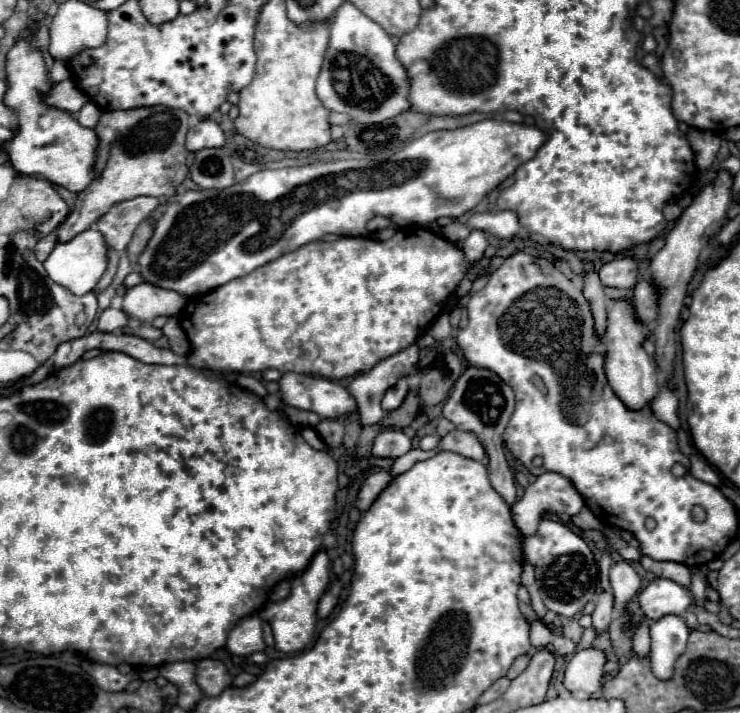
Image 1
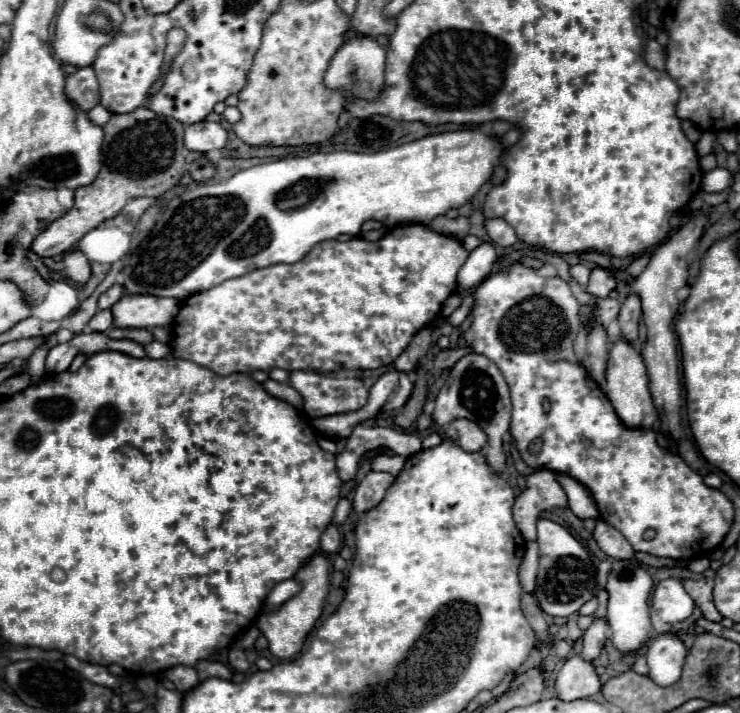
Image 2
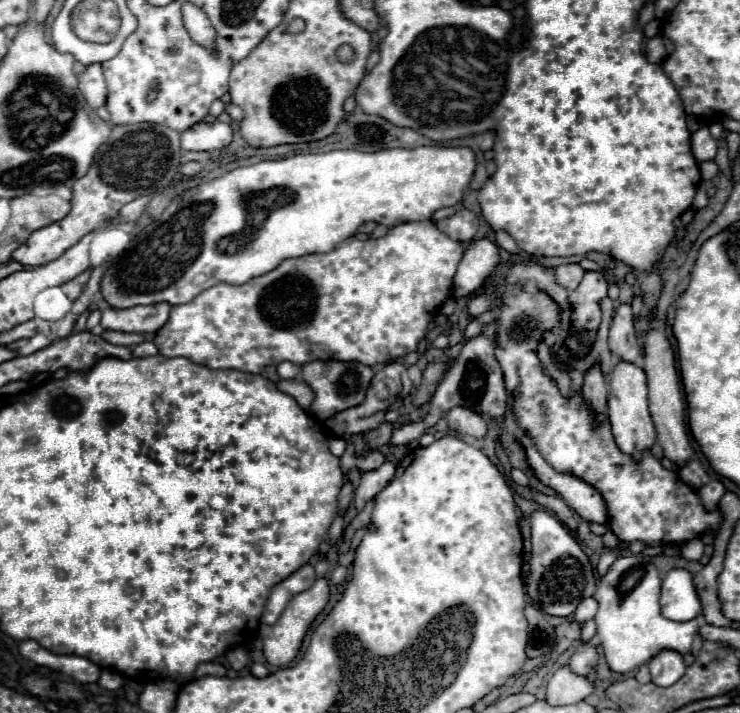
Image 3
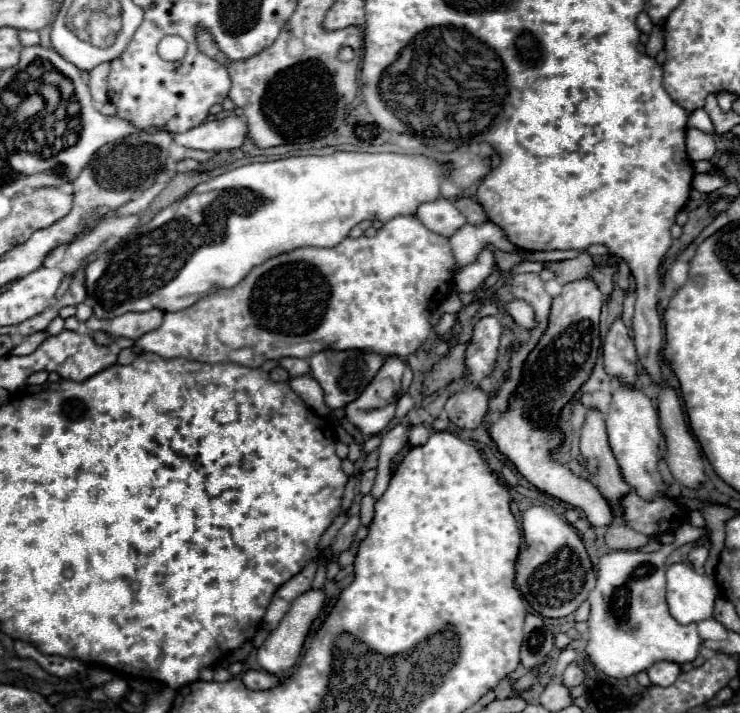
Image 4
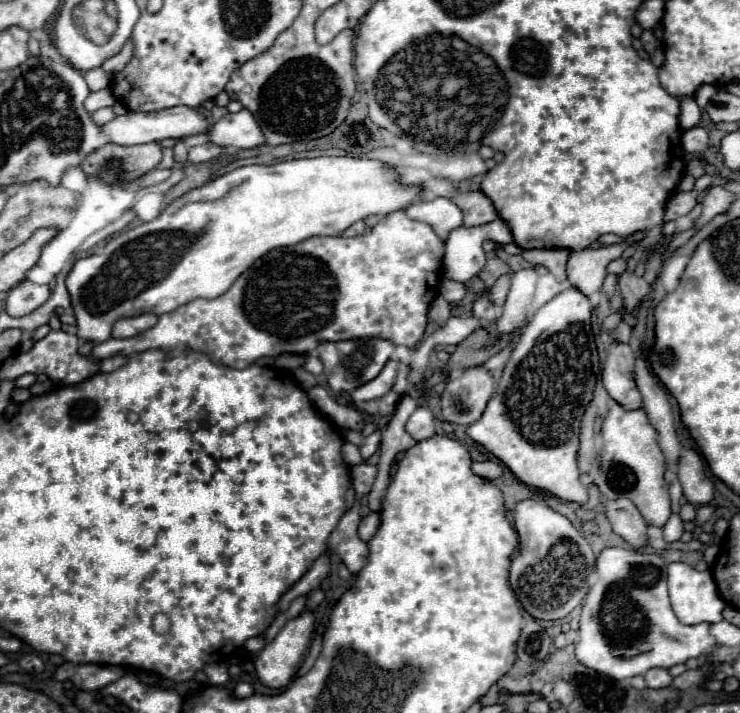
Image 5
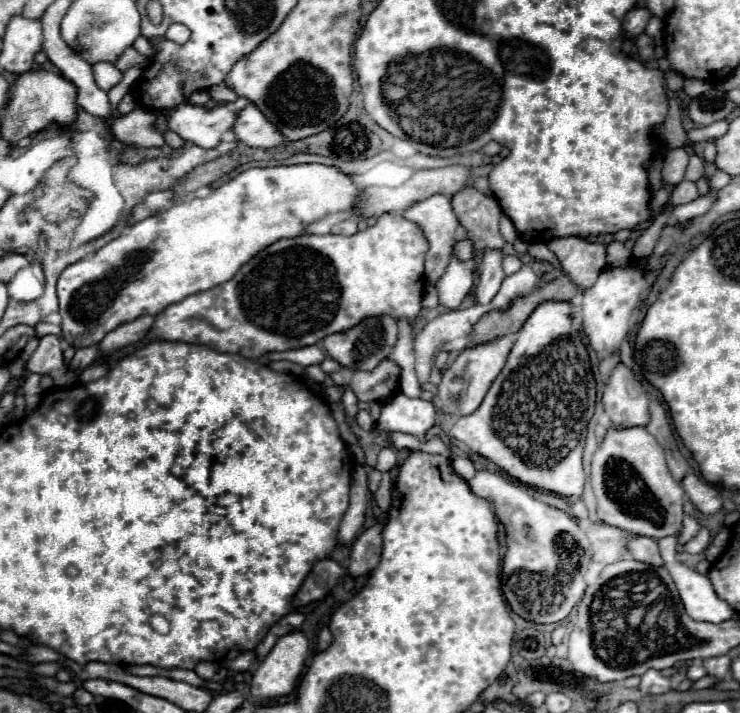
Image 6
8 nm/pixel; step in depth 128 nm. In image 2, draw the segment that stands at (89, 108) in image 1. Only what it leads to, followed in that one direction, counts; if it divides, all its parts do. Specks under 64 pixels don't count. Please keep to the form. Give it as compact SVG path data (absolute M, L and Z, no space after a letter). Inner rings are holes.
M94 106L90 112L88 112L88 118L96 124L96 126L104 126L106 122L108 122L108 118L110 118L110 112L104 108L104 106Z

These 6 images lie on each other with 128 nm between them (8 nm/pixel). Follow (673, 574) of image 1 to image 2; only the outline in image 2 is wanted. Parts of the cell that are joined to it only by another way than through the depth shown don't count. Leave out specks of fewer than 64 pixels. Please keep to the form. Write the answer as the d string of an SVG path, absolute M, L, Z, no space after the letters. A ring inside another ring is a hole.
M700 578L700 580L682 580L686 592L692 596L692 600L700 606L704 618L712 622L722 622L722 614L714 606L712 590L714 590L714 580L712 578Z

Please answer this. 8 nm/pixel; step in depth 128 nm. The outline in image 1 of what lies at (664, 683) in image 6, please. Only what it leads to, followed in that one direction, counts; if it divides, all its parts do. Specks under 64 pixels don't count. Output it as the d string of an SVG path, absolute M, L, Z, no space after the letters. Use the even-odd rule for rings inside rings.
M668 614L650 626L650 638L652 638L650 664L652 664L652 672L658 678L666 680L668 676L672 676L676 656L684 652L688 634L690 628L686 626L684 618L676 614Z

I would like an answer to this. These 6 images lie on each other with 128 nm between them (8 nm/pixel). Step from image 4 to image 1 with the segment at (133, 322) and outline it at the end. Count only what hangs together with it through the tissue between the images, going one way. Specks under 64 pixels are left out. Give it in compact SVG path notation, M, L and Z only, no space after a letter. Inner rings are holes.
M142 282L128 290L124 296L124 312L144 324L150 324L156 316L174 316L184 308L184 298L178 292Z

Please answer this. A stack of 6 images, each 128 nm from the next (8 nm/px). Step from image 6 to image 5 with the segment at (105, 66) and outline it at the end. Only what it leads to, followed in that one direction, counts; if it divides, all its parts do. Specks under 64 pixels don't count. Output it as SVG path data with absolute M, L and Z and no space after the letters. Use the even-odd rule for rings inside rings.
M92 68L92 70L84 72L84 78L86 78L86 84L92 92L108 88L112 82L112 74L106 74L102 68Z

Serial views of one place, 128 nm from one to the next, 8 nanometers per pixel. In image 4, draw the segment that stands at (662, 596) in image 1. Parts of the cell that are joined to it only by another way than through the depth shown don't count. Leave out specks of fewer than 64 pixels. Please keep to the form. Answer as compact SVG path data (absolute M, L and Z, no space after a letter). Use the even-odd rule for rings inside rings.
M688 563L672 564L666 572L666 602L670 614L680 624L712 618L716 582L697 572Z

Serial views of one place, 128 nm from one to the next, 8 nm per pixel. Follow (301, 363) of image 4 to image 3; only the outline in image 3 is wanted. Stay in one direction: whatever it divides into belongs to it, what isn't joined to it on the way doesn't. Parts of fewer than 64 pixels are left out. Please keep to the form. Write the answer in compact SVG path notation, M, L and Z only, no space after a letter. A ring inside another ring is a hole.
M288 362L278 364L276 370L278 370L278 376L280 376L282 380L292 380L292 378L298 378L298 374L300 374L300 366L288 364Z

